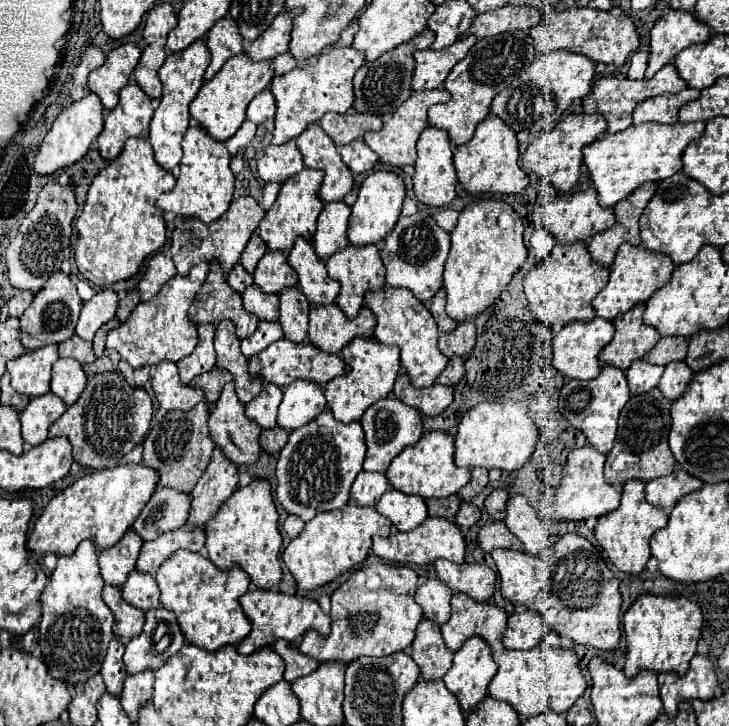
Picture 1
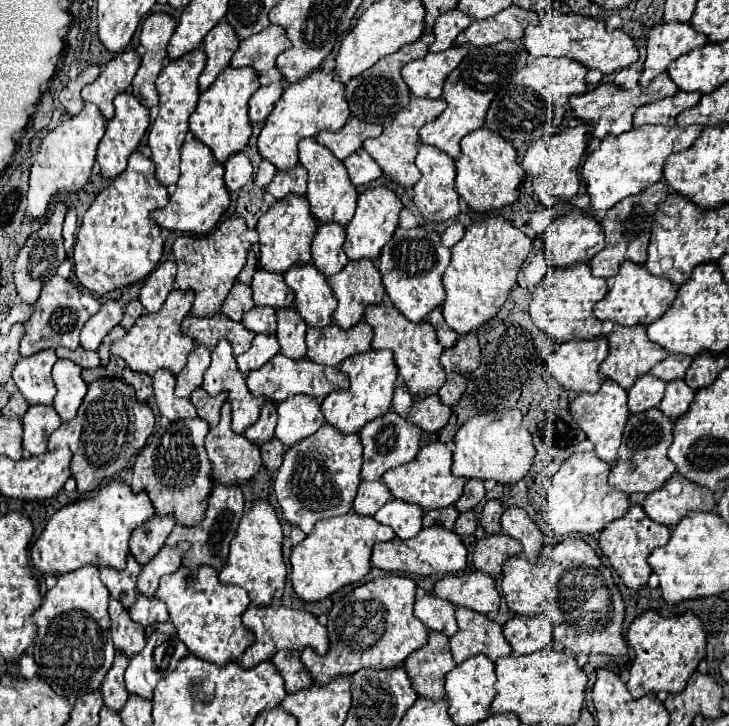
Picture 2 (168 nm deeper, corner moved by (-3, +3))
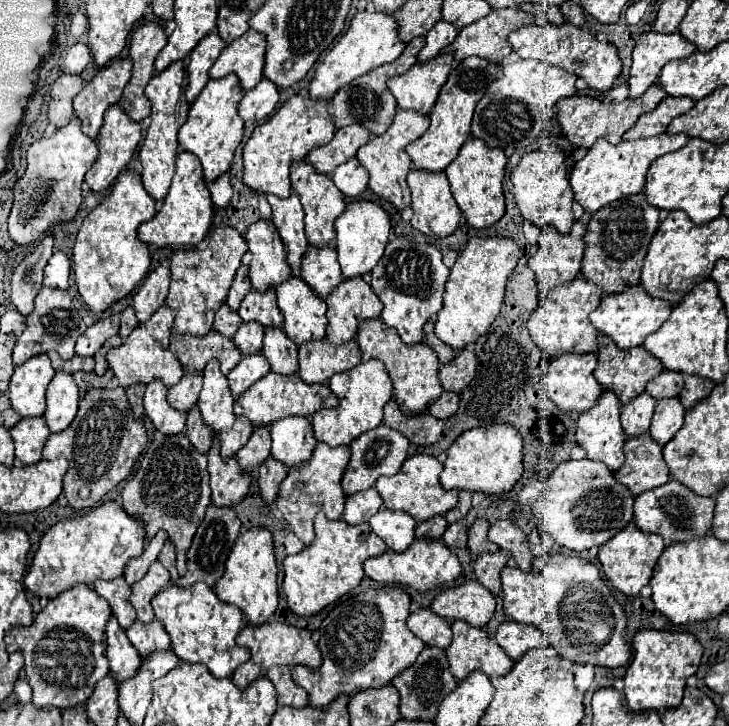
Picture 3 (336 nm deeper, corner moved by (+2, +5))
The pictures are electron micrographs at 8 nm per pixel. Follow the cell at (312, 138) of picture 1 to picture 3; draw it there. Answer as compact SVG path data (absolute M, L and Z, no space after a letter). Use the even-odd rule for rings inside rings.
M298 161L292 167L292 191L298 193L300 203L304 207L306 213L306 239L312 247L328 247L334 243L336 231L334 231L334 221L342 215L342 211L346 209L346 201L344 195L336 189L336 185L332 183L332 179L328 175L318 175L306 161Z

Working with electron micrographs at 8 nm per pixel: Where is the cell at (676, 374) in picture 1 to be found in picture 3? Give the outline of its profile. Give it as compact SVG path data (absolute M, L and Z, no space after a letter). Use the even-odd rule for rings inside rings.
M662 399L656 403L652 425L650 425L650 437L664 447L682 427L684 423L684 407L678 399Z

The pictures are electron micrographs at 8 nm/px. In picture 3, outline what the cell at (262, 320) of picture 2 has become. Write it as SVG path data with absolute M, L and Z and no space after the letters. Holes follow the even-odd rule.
M242 323L238 329L234 343L240 349L242 355L254 355L260 353L262 349L262 337L264 337L264 327L258 323Z

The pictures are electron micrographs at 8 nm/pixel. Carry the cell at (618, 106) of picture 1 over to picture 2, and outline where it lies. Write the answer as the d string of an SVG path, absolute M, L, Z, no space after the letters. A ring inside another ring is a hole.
M661 73L657 75L647 87L643 85L637 85L633 89L623 89L615 83L599 83L593 91L587 91L583 95L575 95L569 99L569 105L573 107L575 115L589 123L591 125L591 131L593 131L593 137L599 137L603 139L605 135L621 135L625 131L629 131L633 127L633 113L637 107L645 105L645 103L653 103L653 101L659 101L661 97L667 97L667 95L673 95L677 93L677 85L675 81L671 81L671 77L667 73Z

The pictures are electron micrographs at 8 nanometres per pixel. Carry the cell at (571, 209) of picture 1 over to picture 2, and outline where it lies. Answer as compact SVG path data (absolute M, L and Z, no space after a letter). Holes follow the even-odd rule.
M571 211L551 221L545 233L551 267L567 267L575 261L589 261L605 247L605 233L599 221L583 211Z

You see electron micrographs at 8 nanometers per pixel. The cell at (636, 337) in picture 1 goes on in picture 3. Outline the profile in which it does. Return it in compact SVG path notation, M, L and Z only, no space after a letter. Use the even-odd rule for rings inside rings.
M600 335L600 343L598 343L598 365L594 369L594 377L596 381L616 393L616 397L620 399L622 405L626 405L630 399L638 397L644 389L646 389L646 383L650 379L654 379L656 375L660 375L664 369L662 369L662 363L658 363L658 359L654 359L646 349L642 347L634 347L634 349L628 349L628 351L622 351L614 345L614 341L606 335Z

